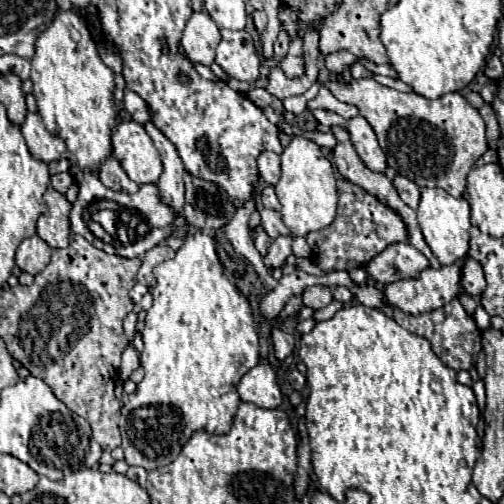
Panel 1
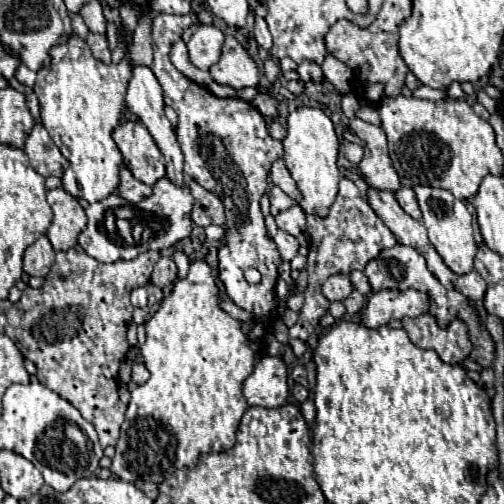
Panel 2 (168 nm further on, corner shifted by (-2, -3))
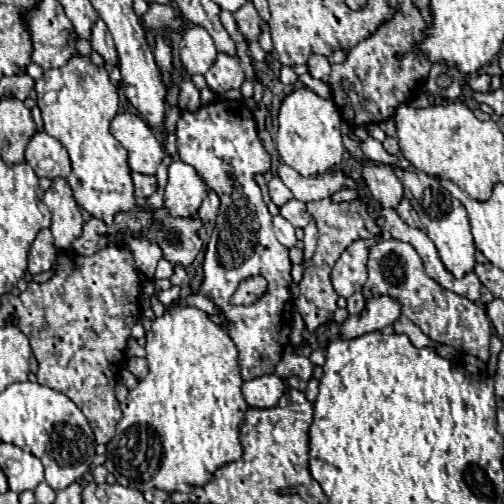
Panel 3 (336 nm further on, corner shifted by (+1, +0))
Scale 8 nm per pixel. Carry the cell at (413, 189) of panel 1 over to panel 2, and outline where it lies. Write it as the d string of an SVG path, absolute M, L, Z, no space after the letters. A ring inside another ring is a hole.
M401 187L397 193L395 193L399 205L403 205L405 213L409 213L413 219L421 219L421 211L419 211L419 203L417 203L417 195L413 189L409 187Z

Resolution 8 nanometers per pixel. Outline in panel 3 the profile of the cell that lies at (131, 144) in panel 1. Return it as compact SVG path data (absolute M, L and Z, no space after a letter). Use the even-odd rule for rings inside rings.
M130 112L116 114L110 132L128 150L128 164L134 172L156 174L164 158L164 148L154 136L154 130L140 116Z

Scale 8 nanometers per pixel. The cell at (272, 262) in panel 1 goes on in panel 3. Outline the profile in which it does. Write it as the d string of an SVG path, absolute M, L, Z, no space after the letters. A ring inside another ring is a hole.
M280 214L274 216L274 232L276 232L276 238L286 246L286 248L292 248L296 246L296 234L294 234L294 226Z

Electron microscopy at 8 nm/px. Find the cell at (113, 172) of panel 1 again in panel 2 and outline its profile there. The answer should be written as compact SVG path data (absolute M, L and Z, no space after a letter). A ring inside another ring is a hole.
M121 169L121 181L119 181L119 187L117 187L117 193L123 197L123 199L129 199L129 203L137 203L141 201L143 197L149 197L151 195L151 187L137 181L129 169Z

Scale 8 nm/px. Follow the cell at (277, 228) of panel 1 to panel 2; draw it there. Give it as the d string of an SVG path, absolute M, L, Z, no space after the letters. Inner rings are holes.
M293 205L291 209L275 215L275 223L281 231L297 237L305 231L305 213L303 209L299 209L299 205Z

